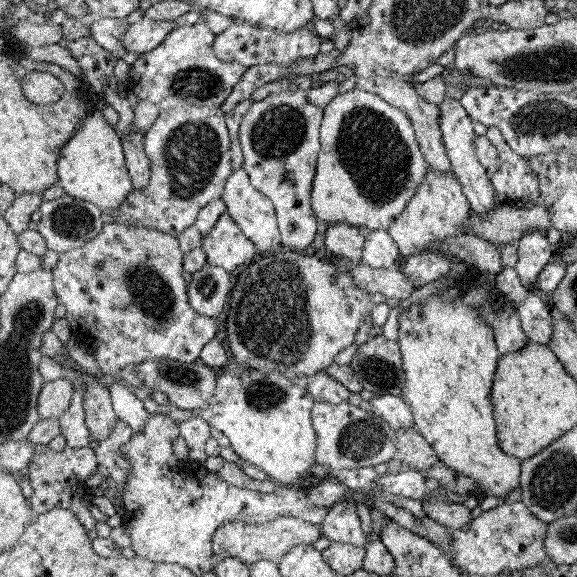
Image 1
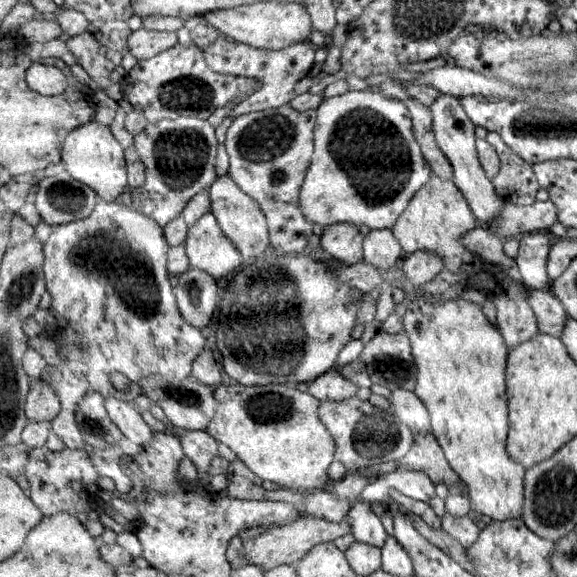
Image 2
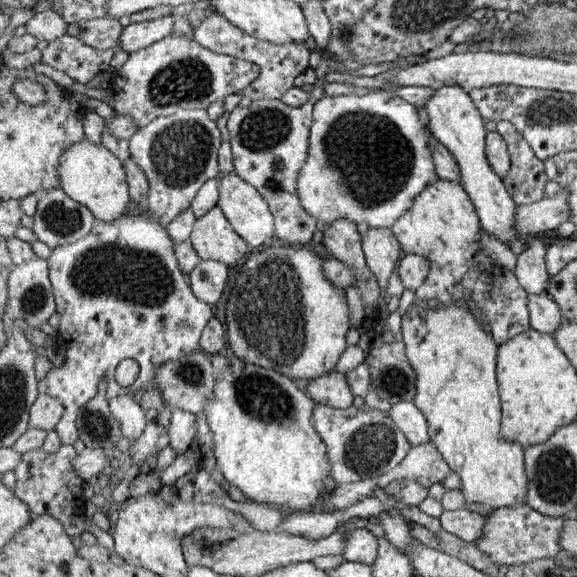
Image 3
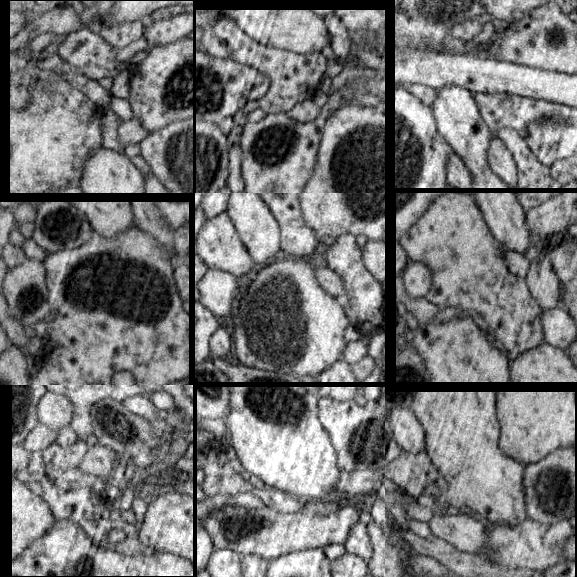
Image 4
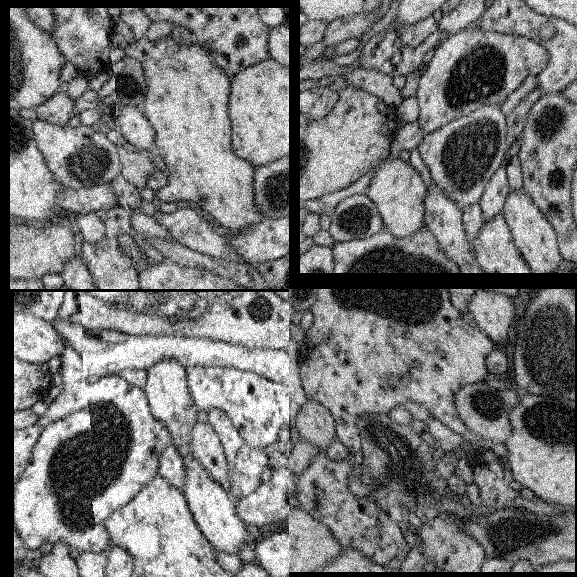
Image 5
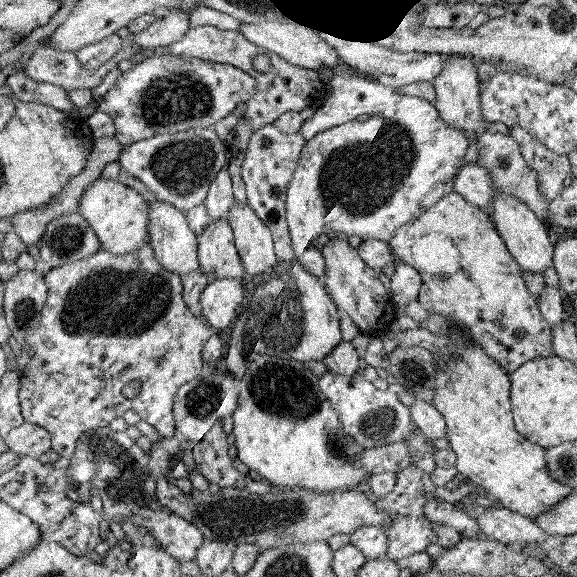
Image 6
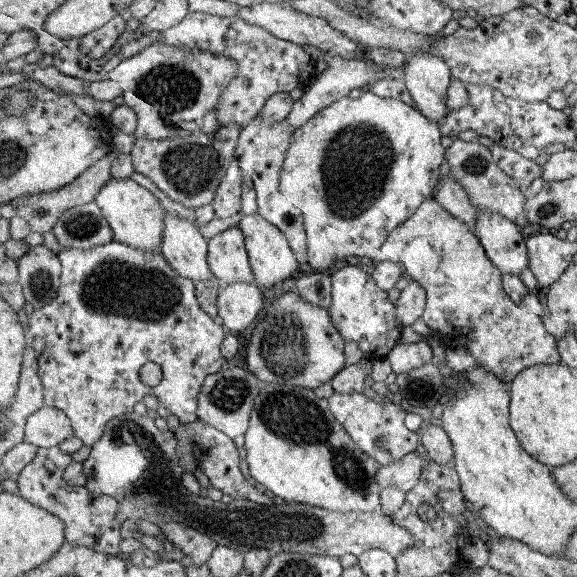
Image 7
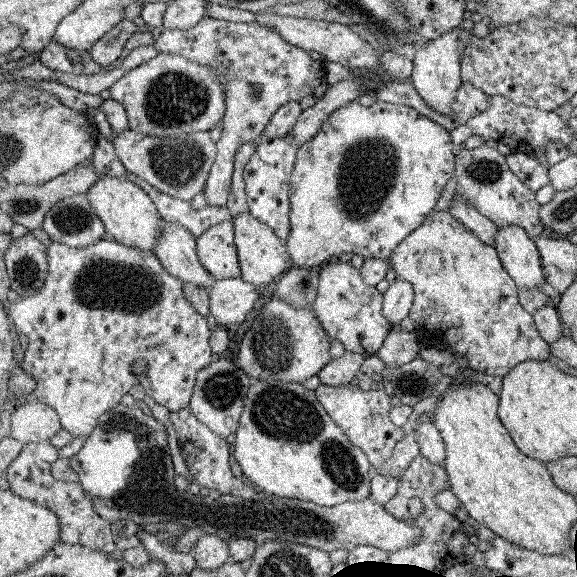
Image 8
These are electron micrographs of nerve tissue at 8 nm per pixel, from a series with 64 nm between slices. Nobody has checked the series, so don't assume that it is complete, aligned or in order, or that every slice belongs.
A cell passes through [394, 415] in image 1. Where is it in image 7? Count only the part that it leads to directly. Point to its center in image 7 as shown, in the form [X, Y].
[437, 442]

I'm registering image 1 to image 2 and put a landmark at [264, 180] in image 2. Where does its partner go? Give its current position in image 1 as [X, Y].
[275, 178]

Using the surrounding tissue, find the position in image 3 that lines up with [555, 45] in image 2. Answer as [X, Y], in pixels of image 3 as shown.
[566, 21]

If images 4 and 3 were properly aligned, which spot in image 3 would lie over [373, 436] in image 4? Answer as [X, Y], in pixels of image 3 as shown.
[375, 441]

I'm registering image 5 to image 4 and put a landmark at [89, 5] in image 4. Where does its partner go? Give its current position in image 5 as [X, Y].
[388, 6]

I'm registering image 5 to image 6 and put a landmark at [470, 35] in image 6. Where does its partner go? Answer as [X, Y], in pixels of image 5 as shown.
[178, 321]

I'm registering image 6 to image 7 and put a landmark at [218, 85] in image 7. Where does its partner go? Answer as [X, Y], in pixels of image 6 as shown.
[228, 99]

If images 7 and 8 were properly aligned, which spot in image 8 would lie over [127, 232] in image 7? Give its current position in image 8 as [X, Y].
[115, 226]

